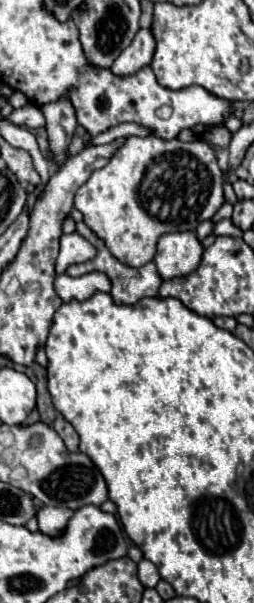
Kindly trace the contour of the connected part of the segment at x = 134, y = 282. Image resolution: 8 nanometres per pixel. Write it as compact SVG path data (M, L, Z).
M78 222L78 224L76 224L76 232L78 232L80 236L84 236L86 240L90 240L90 242L98 248L98 256L96 256L94 260L90 260L90 262L70 266L70 268L66 270L66 274L90 274L90 272L104 272L104 274L108 274L108 278L112 280L110 296L112 296L114 304L134 306L138 300L142 300L142 298L154 298L154 296L158 294L158 288L160 288L160 284L162 284L162 278L156 274L154 262L148 262L148 264L144 264L144 266L140 266L140 268L124 266L124 264L120 264L120 262L112 256L112 252L106 248L106 242L100 240L84 222Z

